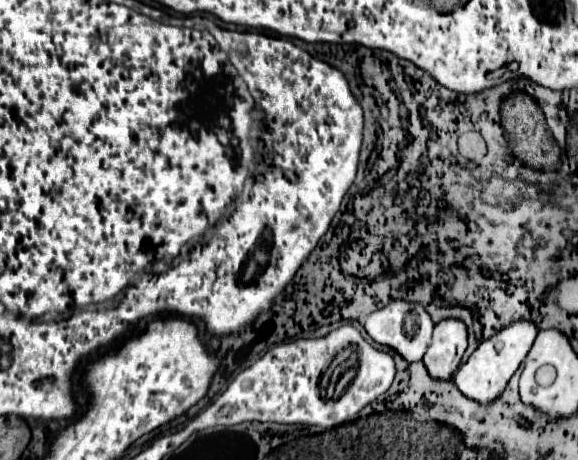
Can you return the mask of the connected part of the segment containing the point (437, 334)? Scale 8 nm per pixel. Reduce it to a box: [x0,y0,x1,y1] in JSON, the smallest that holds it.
[423,318,467,378]

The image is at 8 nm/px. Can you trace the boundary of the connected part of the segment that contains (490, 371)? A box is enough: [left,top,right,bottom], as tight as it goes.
[455,318,537,404]

